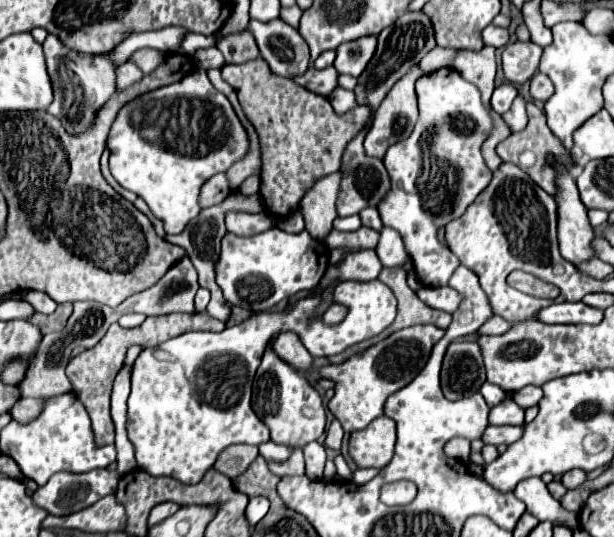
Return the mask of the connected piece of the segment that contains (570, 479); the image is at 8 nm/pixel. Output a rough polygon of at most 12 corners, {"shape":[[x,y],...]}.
{"shape":[[572,470],[562,476],[562,484],[570,490],[586,482],[586,472]]}

